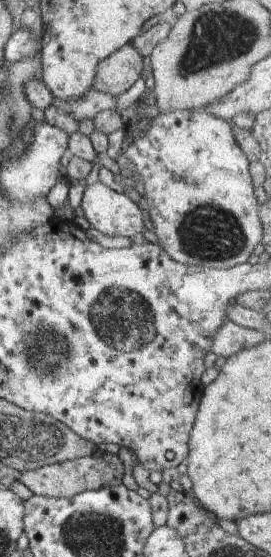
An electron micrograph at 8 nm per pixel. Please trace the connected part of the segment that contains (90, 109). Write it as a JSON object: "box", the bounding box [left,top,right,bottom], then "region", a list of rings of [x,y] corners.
{"box":[53,89,117,121],"region":[[[91,89],[79,99],[71,101],[59,101],[54,99],[53,105],[60,107],[66,113],[69,113],[77,121],[94,120],[101,111],[117,109],[117,98]]]}

